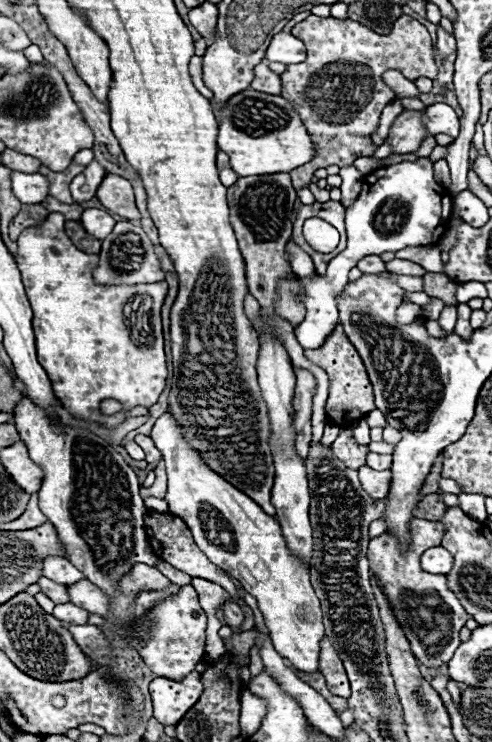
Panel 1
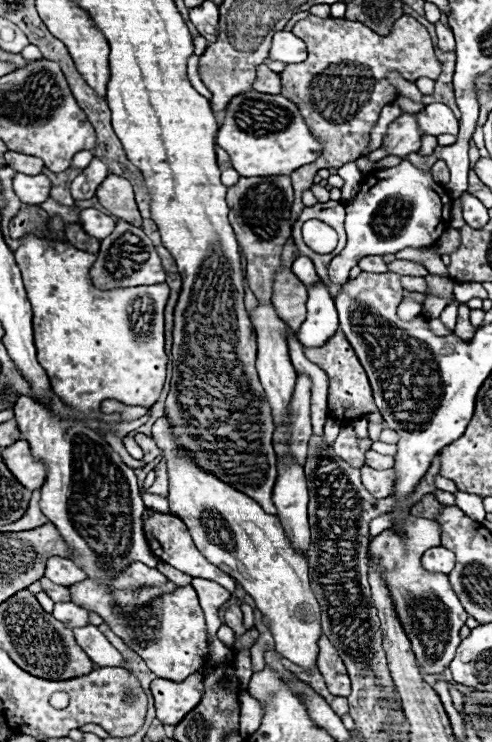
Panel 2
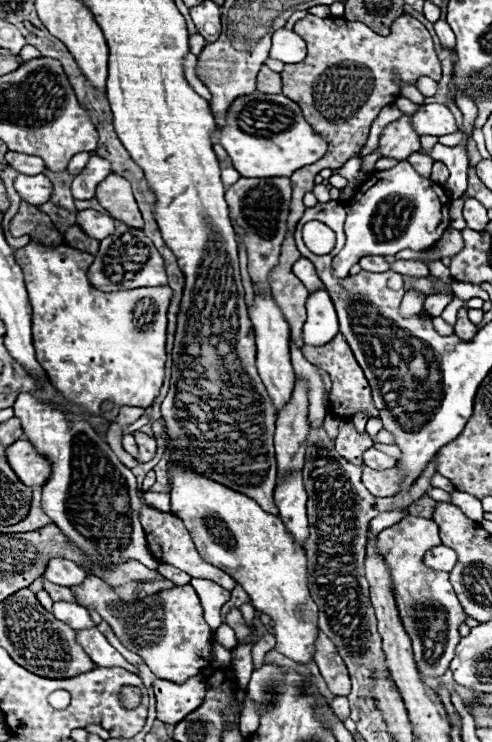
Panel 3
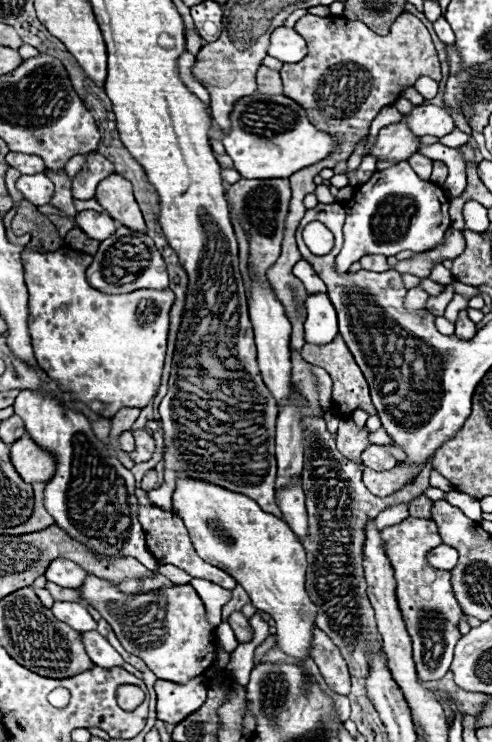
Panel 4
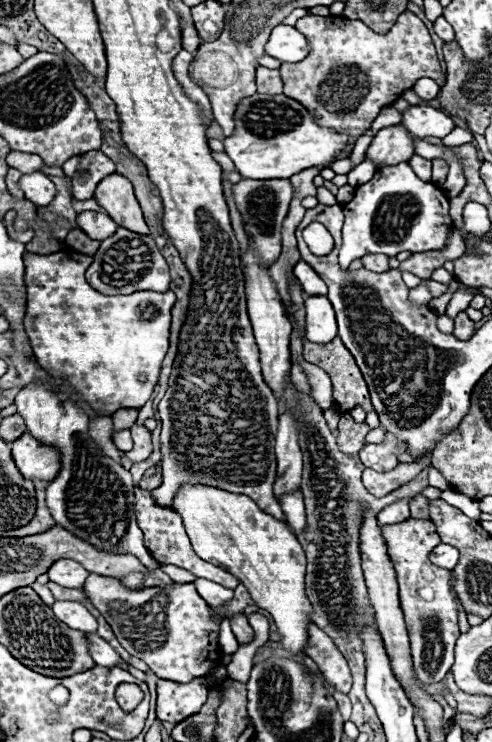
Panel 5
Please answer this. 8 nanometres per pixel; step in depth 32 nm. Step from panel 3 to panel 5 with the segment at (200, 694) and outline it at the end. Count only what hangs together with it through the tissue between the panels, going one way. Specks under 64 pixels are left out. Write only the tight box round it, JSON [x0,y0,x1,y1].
[156,678,208,722]

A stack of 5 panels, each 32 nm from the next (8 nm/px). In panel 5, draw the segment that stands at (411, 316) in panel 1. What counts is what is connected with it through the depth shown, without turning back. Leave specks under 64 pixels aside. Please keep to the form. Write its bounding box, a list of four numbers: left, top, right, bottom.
[408,284,432,304]

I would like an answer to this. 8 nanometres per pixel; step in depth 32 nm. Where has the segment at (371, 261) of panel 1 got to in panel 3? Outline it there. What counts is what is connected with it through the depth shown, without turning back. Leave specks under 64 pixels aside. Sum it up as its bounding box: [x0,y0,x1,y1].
[358,256,390,272]

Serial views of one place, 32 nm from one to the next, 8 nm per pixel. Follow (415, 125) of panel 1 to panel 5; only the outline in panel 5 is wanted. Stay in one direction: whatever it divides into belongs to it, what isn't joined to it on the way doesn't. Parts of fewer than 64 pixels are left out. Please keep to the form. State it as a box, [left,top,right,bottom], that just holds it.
[366,124,416,166]

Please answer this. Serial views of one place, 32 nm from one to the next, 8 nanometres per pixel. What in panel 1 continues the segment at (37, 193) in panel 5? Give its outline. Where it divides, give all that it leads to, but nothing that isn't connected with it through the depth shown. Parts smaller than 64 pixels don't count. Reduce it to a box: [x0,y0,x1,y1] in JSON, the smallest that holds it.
[10,170,48,204]

